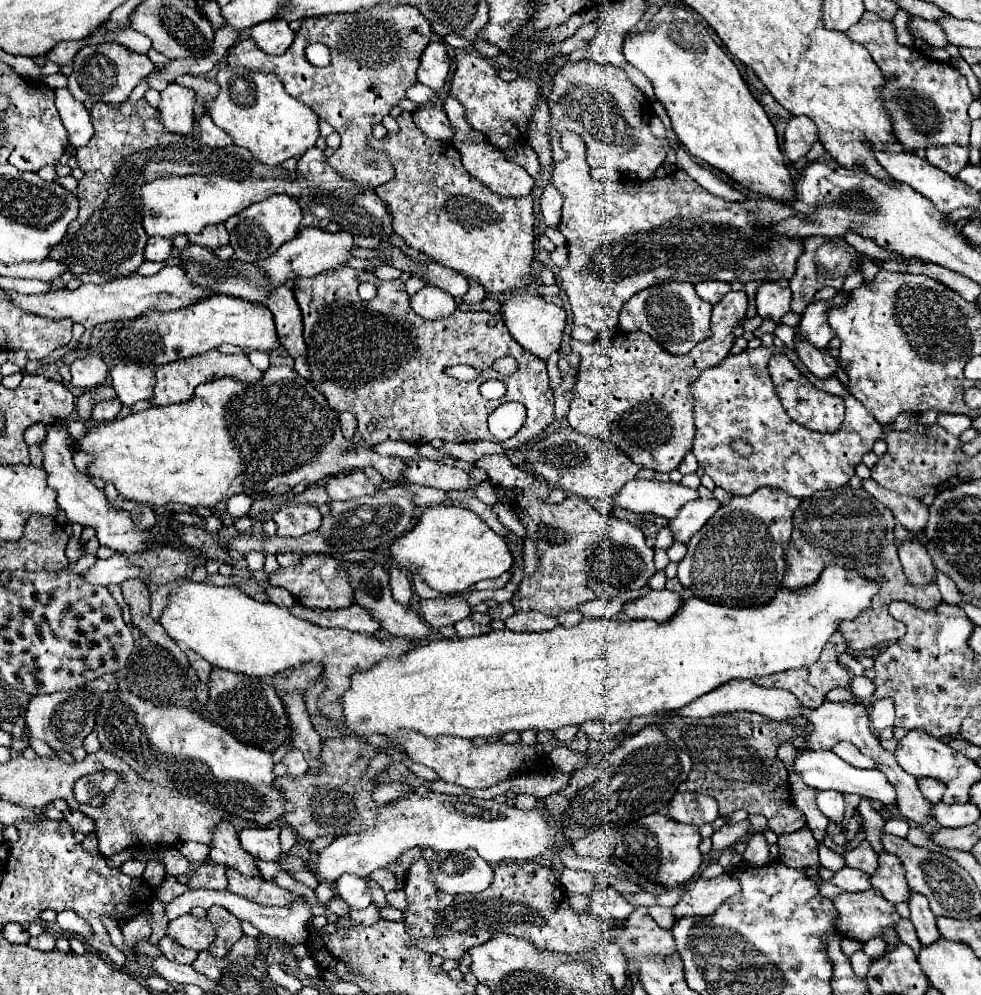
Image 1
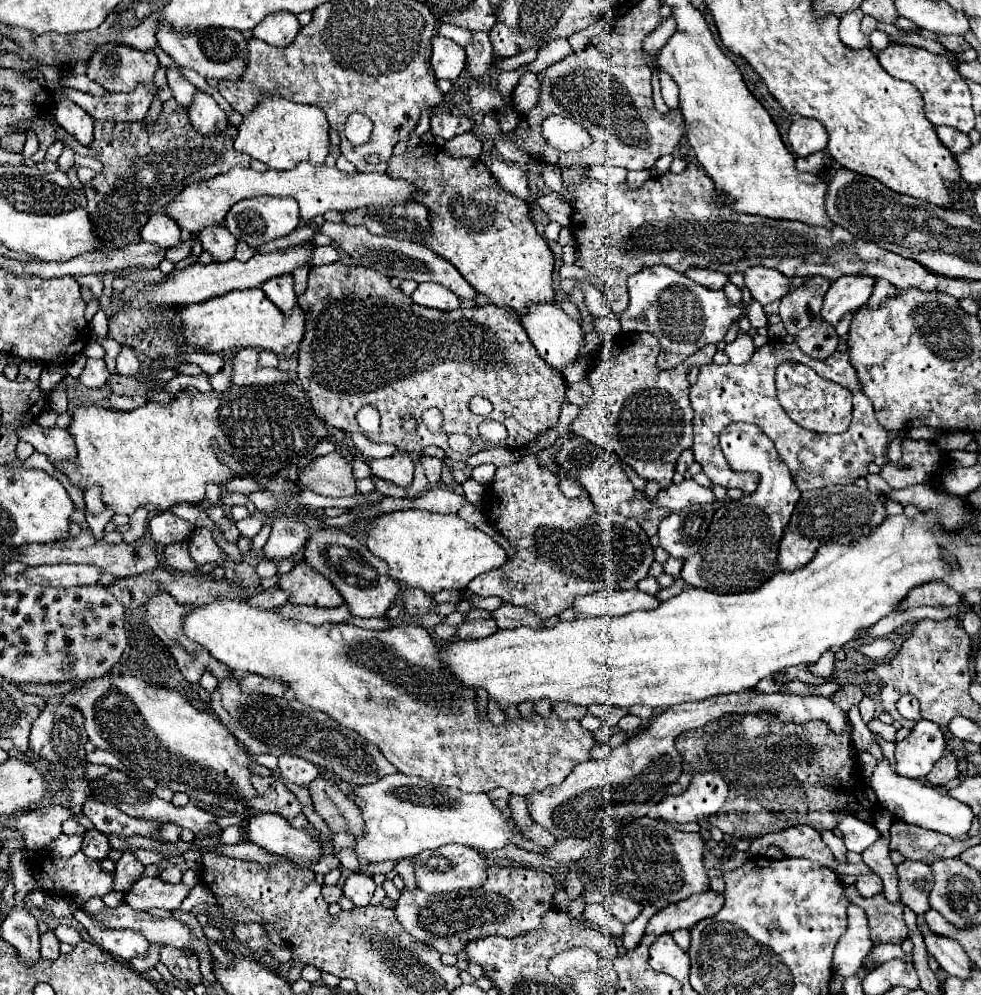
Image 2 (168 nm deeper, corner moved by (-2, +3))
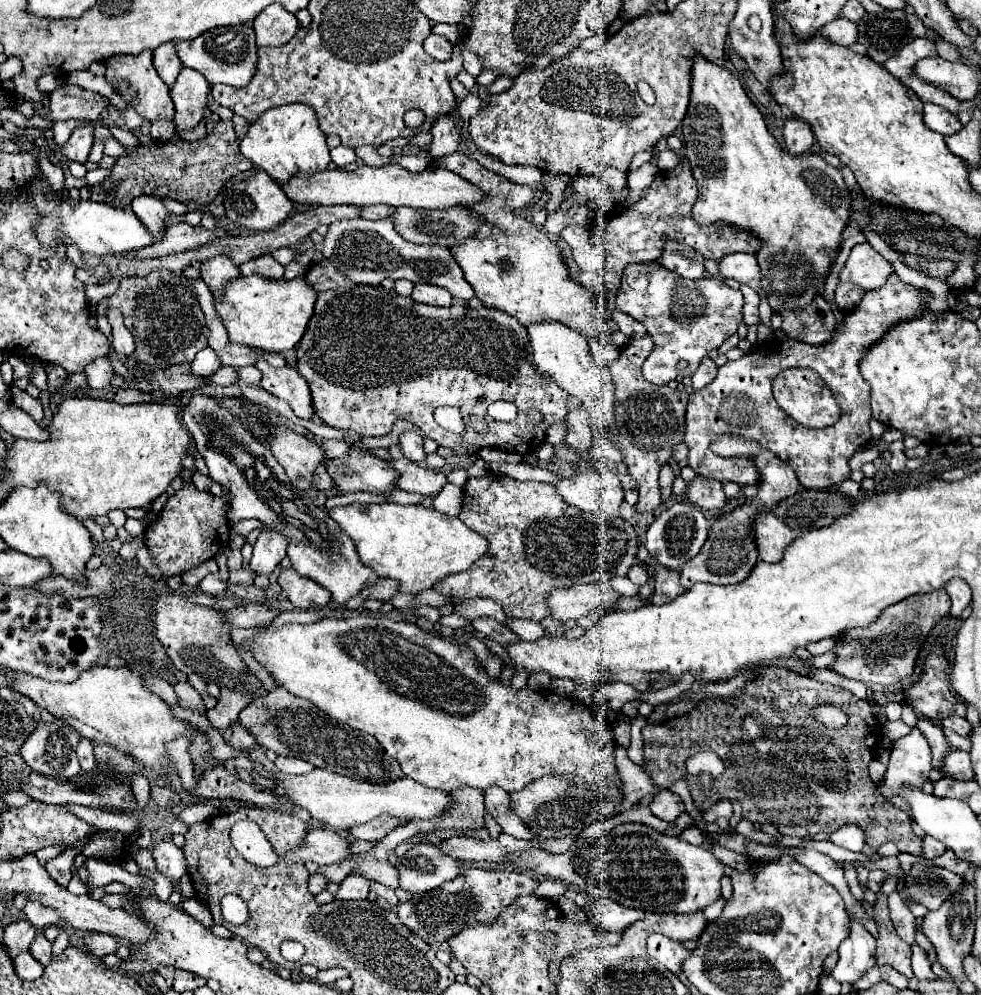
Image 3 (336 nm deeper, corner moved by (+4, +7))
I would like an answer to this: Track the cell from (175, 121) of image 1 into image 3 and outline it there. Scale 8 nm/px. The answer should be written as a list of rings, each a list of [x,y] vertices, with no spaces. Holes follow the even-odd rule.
[[[165,42],[161,44],[155,52],[153,52],[153,66],[157,70],[157,74],[163,78],[163,82],[167,86],[171,86],[177,78],[177,74],[181,72],[183,64],[181,58],[175,50],[175,42]]]

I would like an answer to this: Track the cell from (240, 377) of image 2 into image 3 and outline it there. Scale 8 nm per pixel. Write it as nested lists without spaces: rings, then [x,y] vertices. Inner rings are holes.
[[[259,360],[255,366],[263,374],[261,384],[267,392],[285,400],[299,418],[311,420],[315,416],[313,398],[309,394],[309,384],[305,382],[305,378],[301,378],[301,374],[295,368],[289,368],[289,366],[273,368],[265,360]]]

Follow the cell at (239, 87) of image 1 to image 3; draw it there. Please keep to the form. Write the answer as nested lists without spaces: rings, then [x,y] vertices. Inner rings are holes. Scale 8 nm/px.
[[[285,104],[265,112],[249,126],[247,136],[241,140],[241,154],[253,160],[257,168],[269,172],[279,184],[287,184],[299,172],[315,174],[327,170],[331,164],[325,134],[319,130],[315,112],[307,104]]]

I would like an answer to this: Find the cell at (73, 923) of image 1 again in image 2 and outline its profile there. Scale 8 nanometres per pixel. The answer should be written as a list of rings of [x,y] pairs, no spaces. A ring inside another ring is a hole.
[[[77,908],[73,918],[89,932],[97,946],[103,946],[103,950],[115,958],[131,960],[135,956],[145,956],[149,950],[149,942],[143,938],[143,934],[135,934],[135,930],[101,930],[101,926],[97,926],[97,922],[87,916],[83,908]]]

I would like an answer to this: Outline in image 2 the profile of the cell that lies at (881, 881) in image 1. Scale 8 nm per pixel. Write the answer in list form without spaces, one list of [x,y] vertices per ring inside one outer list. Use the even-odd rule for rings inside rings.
[[[905,860],[897,864],[897,876],[899,876],[901,902],[909,906],[913,912],[925,914],[929,910],[927,896],[933,886],[933,876],[929,866],[923,862]]]

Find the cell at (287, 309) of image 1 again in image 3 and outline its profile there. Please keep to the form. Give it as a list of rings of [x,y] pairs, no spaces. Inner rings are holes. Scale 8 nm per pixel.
[[[261,256],[261,258],[253,258],[251,262],[245,262],[239,266],[241,268],[241,276],[253,276],[253,274],[263,274],[265,278],[283,278],[283,266],[271,256]]]

